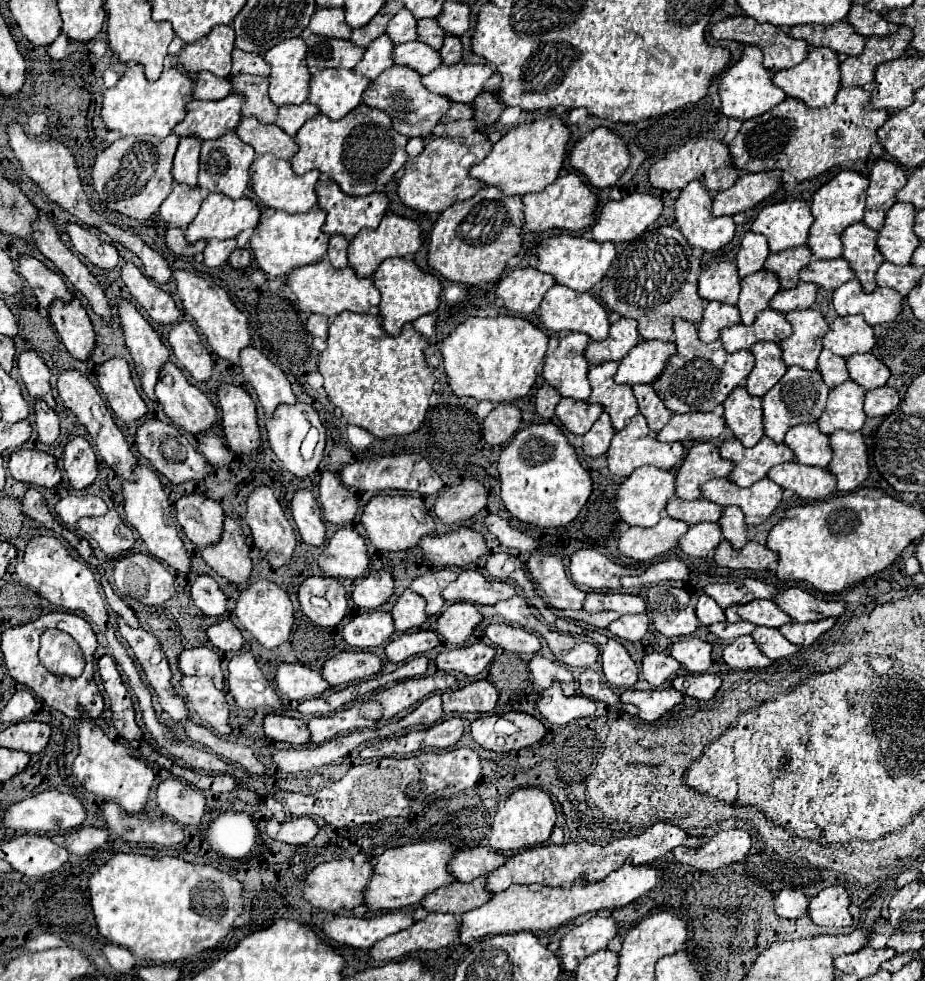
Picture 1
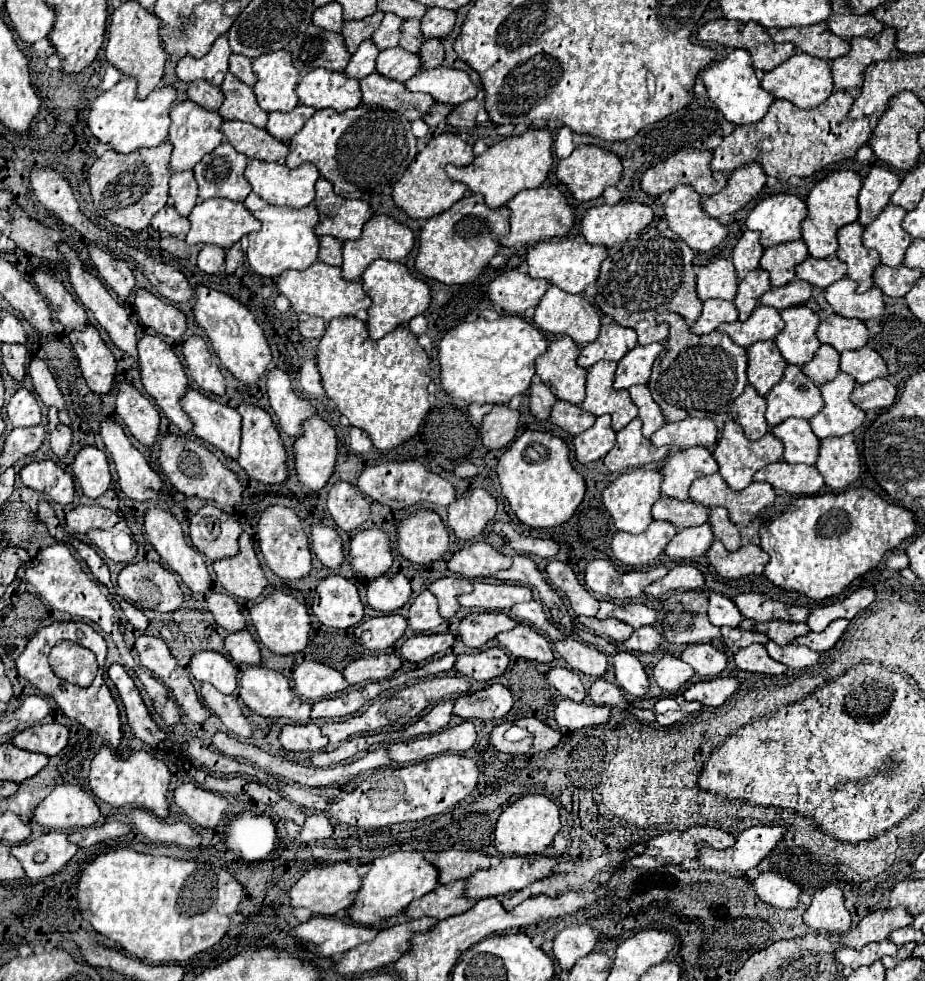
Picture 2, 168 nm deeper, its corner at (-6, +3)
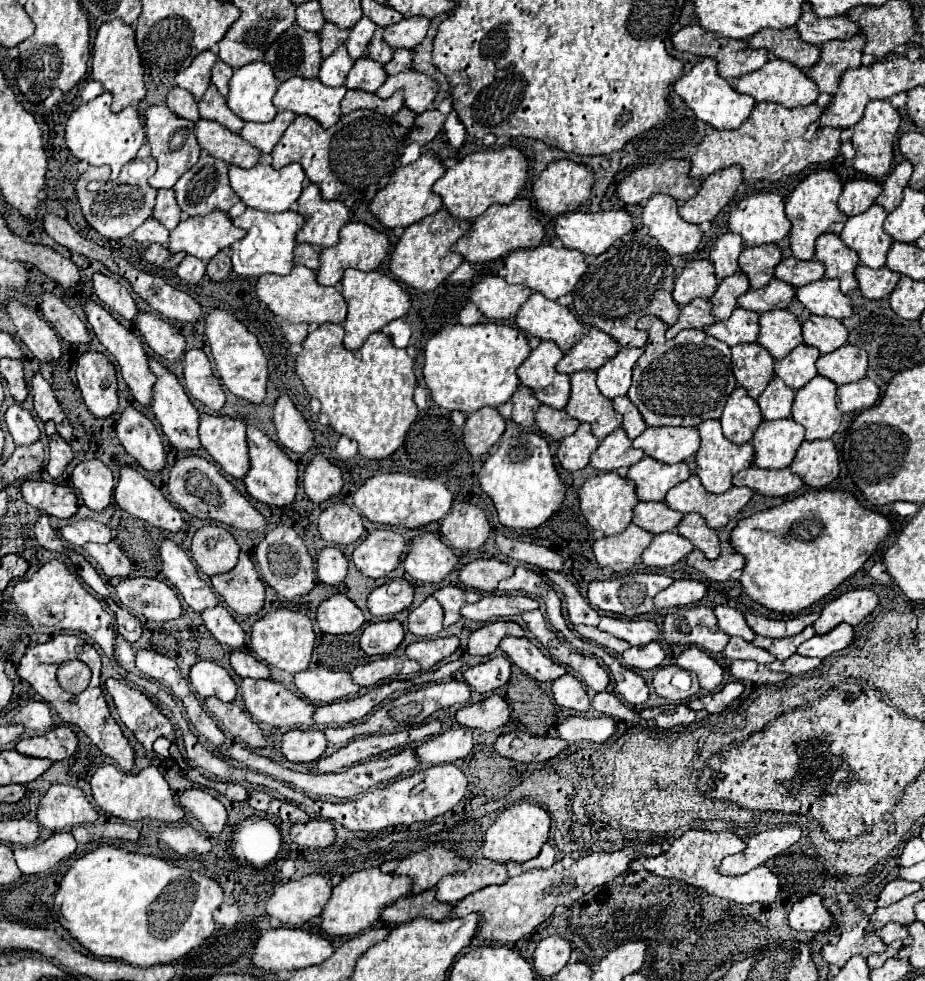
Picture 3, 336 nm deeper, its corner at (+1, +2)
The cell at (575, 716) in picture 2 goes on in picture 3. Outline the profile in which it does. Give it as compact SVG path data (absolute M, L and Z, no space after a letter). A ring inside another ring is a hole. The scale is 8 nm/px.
M572 716L558 726L560 738L570 744L584 742L584 740L592 744L604 744L614 732L616 732L616 722L608 716L602 718Z

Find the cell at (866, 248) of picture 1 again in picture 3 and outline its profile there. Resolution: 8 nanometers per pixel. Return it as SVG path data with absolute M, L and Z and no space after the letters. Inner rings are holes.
M822 234L816 240L816 260L824 264L826 278L838 278L840 290L850 294L858 288L854 278L854 268L858 266L858 254L842 244L840 236L836 234Z

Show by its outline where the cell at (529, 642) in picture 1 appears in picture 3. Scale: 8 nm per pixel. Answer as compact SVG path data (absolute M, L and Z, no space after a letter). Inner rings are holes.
M504 638L500 648L506 652L512 664L522 668L528 676L538 682L554 682L568 674L566 668L558 666L554 660L544 656L528 638Z

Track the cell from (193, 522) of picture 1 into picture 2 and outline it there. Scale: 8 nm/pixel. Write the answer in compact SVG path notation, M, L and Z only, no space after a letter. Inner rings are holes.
M213 505L201 507L191 517L191 523L189 523L189 535L193 545L201 553L205 553L211 561L235 555L239 551L237 539L241 531L243 529L233 515Z

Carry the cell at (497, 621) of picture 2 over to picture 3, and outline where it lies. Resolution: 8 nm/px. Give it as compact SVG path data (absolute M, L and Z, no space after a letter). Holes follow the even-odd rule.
M494 622L486 624L472 632L468 642L468 654L472 656L490 656L496 652L504 636L524 636L524 630L516 622Z

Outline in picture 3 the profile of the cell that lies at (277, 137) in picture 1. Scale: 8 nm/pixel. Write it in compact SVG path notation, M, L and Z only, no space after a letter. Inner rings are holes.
M198 120L194 134L202 150L206 150L214 158L224 160L226 164L234 164L240 168L252 168L262 156L254 146L250 146L238 134L228 132L218 122Z

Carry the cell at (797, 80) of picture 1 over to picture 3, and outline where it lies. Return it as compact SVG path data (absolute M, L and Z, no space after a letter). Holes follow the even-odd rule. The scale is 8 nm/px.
M772 58L766 62L766 66L762 66L760 70L756 72L750 72L742 78L738 78L736 84L732 84L734 90L738 90L740 94L748 94L752 96L756 102L776 102L776 104L782 104L786 108L794 108L794 106L808 106L808 104L814 104L816 98L818 98L818 86L808 80L800 68L796 68L794 64L786 62L786 60L778 60L778 58Z

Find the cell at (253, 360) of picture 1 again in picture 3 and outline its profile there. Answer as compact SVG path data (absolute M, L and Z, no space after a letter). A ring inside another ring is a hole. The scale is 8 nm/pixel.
M280 394L274 406L274 424L276 424L280 444L286 446L288 450L296 454L306 454L312 448L314 444L312 432L306 420L302 418L302 414L294 408L292 400L286 394Z

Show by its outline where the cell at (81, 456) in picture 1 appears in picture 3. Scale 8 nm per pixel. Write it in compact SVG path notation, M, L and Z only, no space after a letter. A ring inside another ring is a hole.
M88 460L74 468L72 484L80 494L82 504L90 510L102 512L112 504L114 494L114 474L100 460Z

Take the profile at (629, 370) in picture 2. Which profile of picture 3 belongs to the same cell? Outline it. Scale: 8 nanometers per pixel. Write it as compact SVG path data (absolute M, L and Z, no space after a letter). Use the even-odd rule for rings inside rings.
M630 348L620 350L612 360L608 360L598 372L596 372L596 384L600 392L614 400L616 396L624 396L630 388L632 378L632 366L642 356L644 348Z

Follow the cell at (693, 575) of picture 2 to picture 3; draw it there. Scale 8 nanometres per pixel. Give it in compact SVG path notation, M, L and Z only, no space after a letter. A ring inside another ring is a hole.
M676 580L670 588L662 590L654 604L656 608L684 608L700 602L706 596L706 586L698 580Z

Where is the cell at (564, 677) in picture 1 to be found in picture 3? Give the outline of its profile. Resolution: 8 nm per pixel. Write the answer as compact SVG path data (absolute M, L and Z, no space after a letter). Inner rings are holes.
M566 674L560 680L552 682L552 694L556 704L562 708L576 710L580 714L586 714L590 710L590 698L586 690L572 674Z

